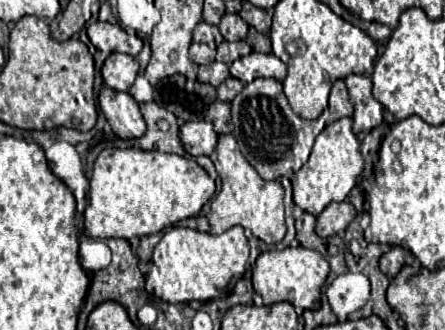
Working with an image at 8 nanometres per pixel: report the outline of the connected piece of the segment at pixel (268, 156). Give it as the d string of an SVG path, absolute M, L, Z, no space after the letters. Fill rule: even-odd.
M256 78L246 84L244 90L232 100L232 122L234 122L234 138L238 142L244 158L254 166L254 170L264 180L278 180L286 172L298 172L312 150L316 136L326 126L328 120L338 120L354 114L354 106L348 100L344 80L336 80L330 90L330 106L318 120L302 120L296 116L282 92L282 82L276 78Z

